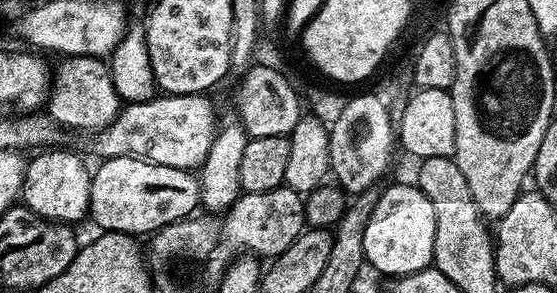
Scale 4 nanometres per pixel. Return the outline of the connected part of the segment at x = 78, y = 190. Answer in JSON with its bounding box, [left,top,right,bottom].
[22,150,92,225]

